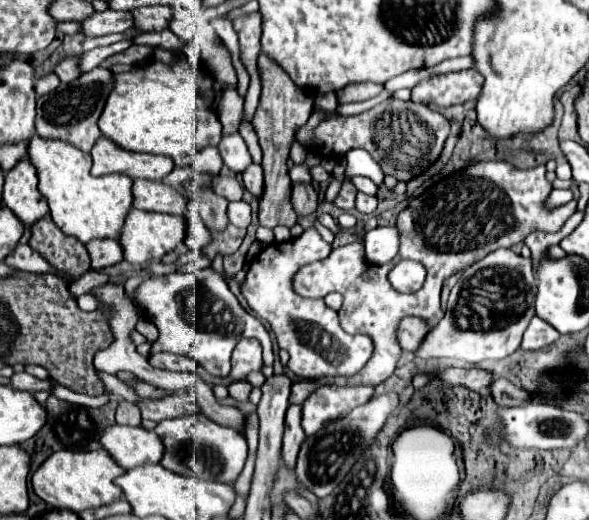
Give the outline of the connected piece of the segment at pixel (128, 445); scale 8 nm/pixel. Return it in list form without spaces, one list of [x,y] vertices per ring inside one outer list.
[[[108,425],[98,441],[102,449],[106,449],[106,453],[126,471],[148,463],[158,463],[162,457],[158,435],[142,427]]]

